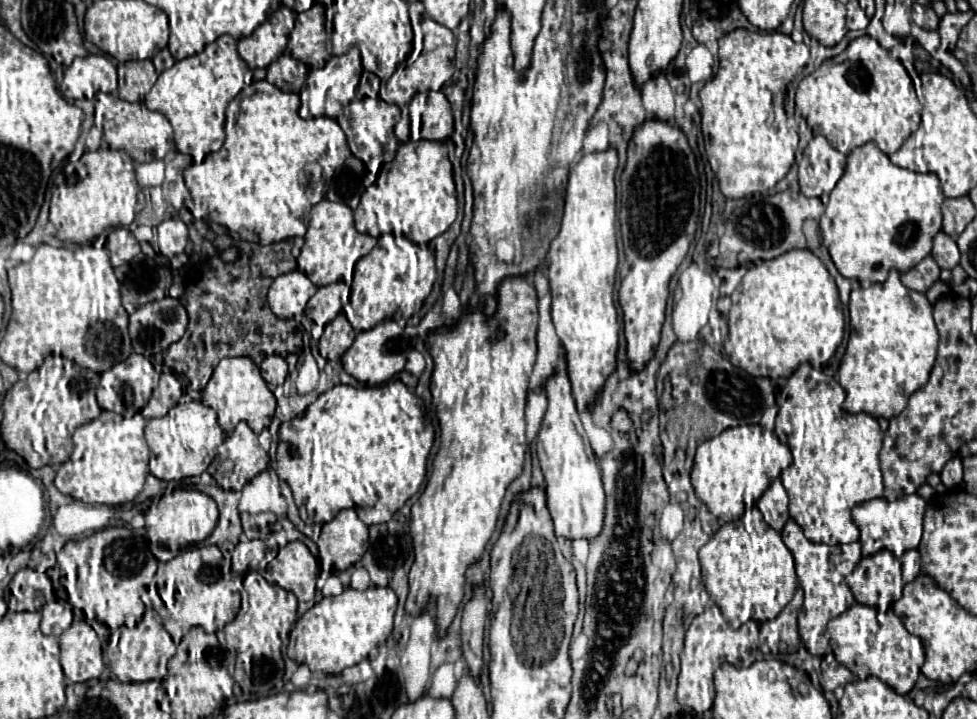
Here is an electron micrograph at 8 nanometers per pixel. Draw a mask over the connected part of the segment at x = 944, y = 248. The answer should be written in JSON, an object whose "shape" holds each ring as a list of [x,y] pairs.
{"shape":[[[937,232],[935,240],[933,240],[933,250],[931,256],[935,258],[935,262],[941,268],[955,268],[960,262],[960,251],[955,244],[955,240],[951,236],[947,236],[945,232]]]}

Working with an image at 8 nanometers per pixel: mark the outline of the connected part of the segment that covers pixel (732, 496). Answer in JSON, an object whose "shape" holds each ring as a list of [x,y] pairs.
{"shape":[[[743,424],[723,430],[719,436],[699,444],[691,468],[691,484],[697,498],[713,516],[723,522],[733,522],[743,516],[743,510],[755,506],[761,494],[781,472],[791,464],[793,456],[787,444],[779,442],[773,430],[759,424]]]}

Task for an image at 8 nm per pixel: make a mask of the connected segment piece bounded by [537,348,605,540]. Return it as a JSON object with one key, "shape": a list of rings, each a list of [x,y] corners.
{"shape":[[[563,348],[561,356],[563,364],[559,364],[559,372],[555,372],[555,376],[549,376],[545,382],[547,410],[543,414],[541,430],[537,434],[537,458],[545,476],[547,508],[555,524],[555,534],[569,540],[595,538],[601,532],[605,518],[605,492],[601,484],[601,468],[595,460],[589,438],[575,410]]]}

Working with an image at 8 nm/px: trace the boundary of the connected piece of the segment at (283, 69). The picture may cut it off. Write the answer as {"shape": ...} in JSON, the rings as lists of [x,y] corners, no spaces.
{"shape":[[[281,54],[267,68],[267,80],[283,92],[301,92],[307,78],[307,66],[291,54]]]}

